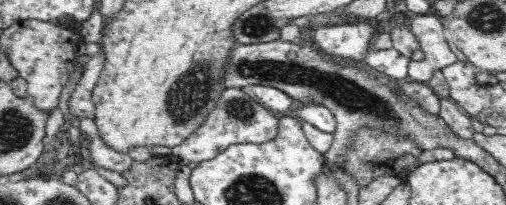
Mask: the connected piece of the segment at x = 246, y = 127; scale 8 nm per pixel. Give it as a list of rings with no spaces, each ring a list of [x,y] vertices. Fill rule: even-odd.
[[[239,87],[224,88],[219,98],[203,124],[191,133],[183,144],[172,148],[172,155],[176,156],[181,165],[189,162],[203,162],[211,160],[228,146],[235,143],[262,143],[271,139],[279,132],[279,122],[269,109],[253,101]]]

